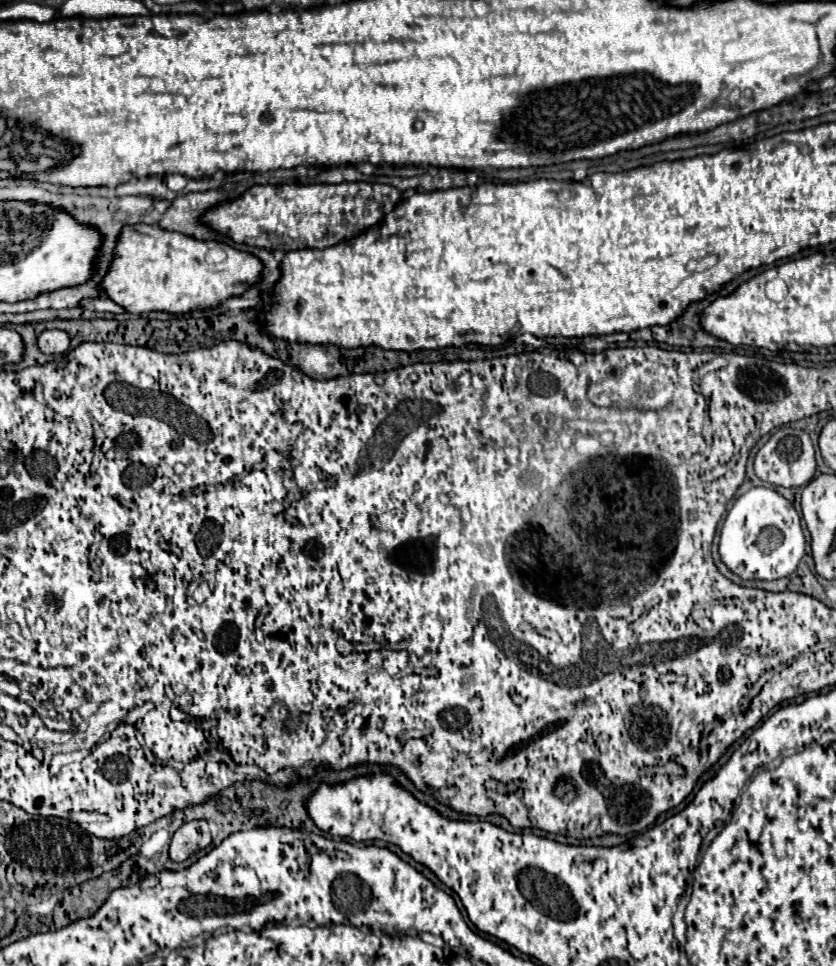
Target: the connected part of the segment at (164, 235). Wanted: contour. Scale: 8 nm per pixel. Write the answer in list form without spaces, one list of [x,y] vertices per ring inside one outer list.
[[[144,223],[126,225],[120,231],[120,237],[114,247],[114,259],[102,277],[98,289],[104,297],[112,299],[128,313],[150,313],[150,311],[166,311],[166,313],[188,313],[194,309],[210,309],[218,307],[220,301],[242,295],[248,285],[256,283],[262,271],[262,263],[244,251],[232,249],[226,243],[218,241],[196,241],[182,233],[170,233],[160,227],[150,227]]]

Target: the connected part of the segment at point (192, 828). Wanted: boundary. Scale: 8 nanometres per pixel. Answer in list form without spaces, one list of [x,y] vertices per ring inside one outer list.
[[[190,821],[184,823],[172,837],[170,843],[170,859],[172,861],[184,861],[198,849],[204,849],[212,843],[210,829],[206,821]]]

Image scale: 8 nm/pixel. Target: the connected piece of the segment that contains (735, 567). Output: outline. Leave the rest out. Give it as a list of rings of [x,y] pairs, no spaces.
[[[752,487],[740,495],[720,531],[720,557],[742,579],[780,579],[796,571],[804,557],[806,539],[794,505],[770,487]]]

